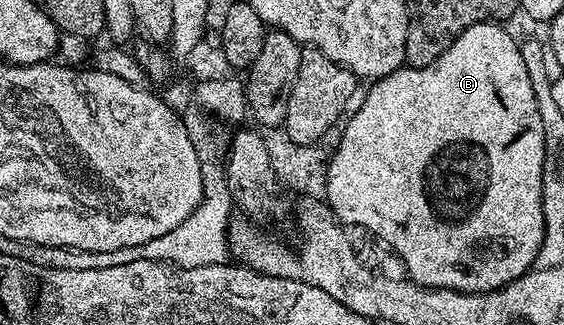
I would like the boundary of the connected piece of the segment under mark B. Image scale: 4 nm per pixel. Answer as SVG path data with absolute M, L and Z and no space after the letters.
M481 21L472 27L468 27L466 33L458 36L458 40L452 43L452 47L448 51L444 51L444 55L440 59L436 59L428 67L420 67L412 69L403 67L397 69L395 73L389 73L386 77L377 78L373 82L374 85L366 93L366 98L362 101L362 106L358 110L355 108L349 114L348 120L341 126L342 138L338 141L338 146L334 149L334 154L330 157L330 166L326 169L326 194L324 200L330 206L335 217L343 226L359 225L362 229L367 229L370 233L375 233L382 241L387 241L392 248L398 252L400 260L406 264L404 269L405 276L415 281L418 285L424 286L426 289L455 289L457 293L492 293L495 289L502 289L508 283L512 283L516 279L520 279L524 274L535 268L534 260L540 251L540 243L544 239L544 207L542 206L542 180L544 179L544 122L540 120L540 107L536 103L536 91L532 91L532 79L528 79L528 67L524 67L524 55L522 54L522 46L508 30L502 29L501 24L494 21Z

